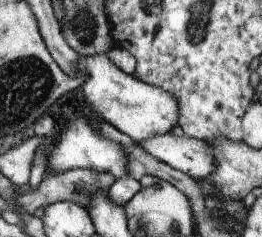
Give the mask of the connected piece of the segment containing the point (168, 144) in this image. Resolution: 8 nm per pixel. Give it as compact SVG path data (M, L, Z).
M168 132L139 144L154 158L196 180L205 180L214 172L214 150L210 141L186 136L179 138Z

